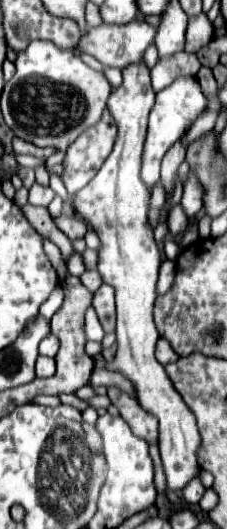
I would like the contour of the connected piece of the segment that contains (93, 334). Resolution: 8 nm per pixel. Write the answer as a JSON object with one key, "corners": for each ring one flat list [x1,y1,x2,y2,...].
{"corners":[[93,308,87,310,87,318,85,318,85,334,87,334,87,340,93,340,93,342,101,342,103,336,105,336]]}

